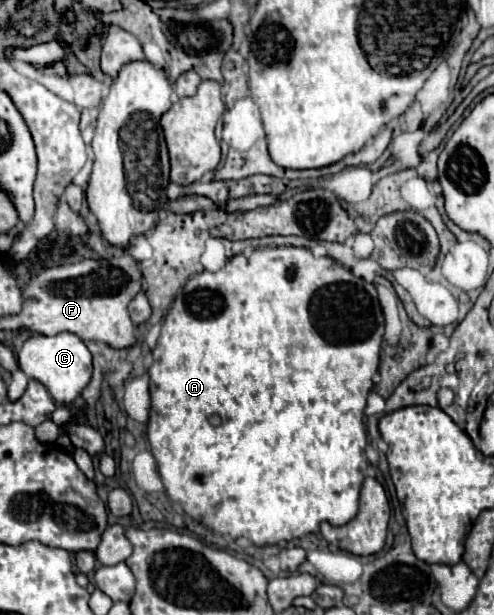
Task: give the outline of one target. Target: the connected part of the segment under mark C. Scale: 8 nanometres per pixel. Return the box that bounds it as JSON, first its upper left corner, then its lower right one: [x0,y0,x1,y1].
[18,332,92,404]

